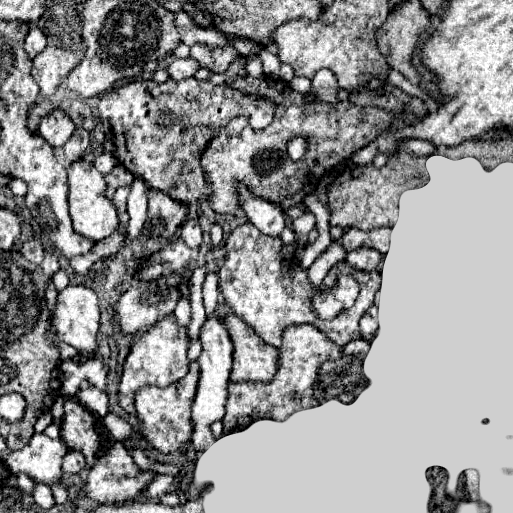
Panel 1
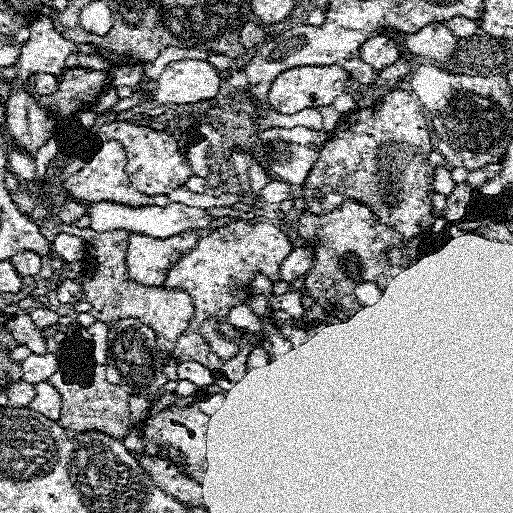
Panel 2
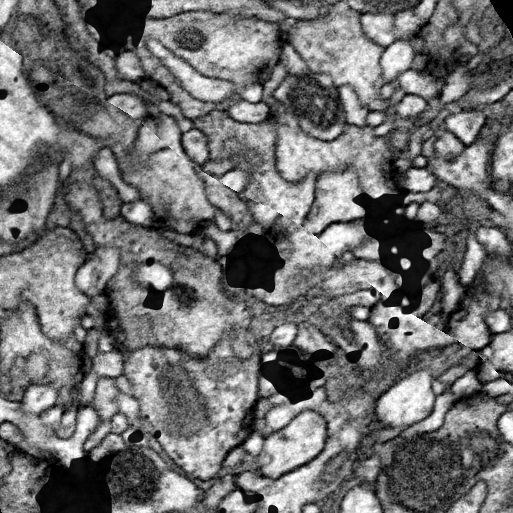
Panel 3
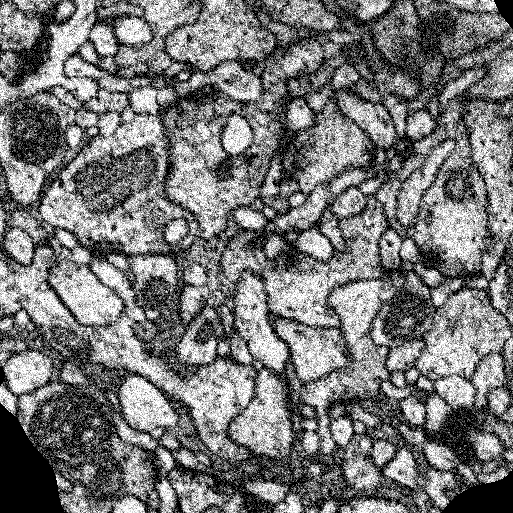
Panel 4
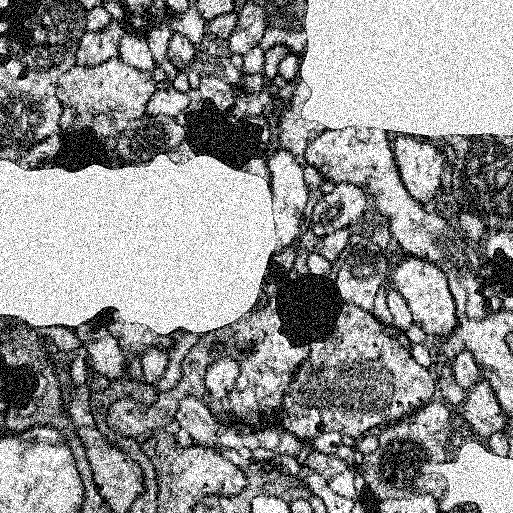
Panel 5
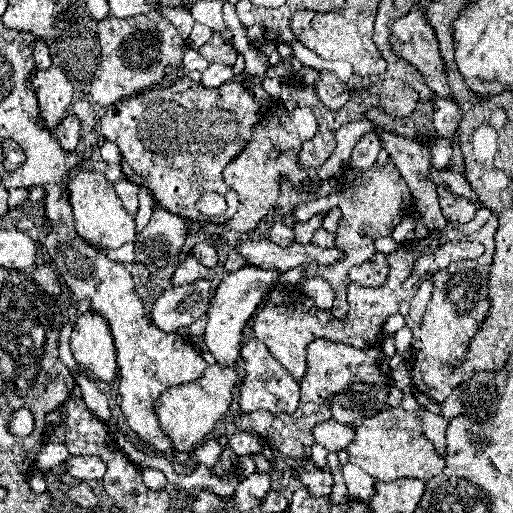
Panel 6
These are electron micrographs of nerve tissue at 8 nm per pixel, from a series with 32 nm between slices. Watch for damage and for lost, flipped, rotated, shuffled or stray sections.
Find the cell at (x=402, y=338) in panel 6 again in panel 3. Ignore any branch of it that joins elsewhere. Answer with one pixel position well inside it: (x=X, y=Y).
(x=253, y=92)

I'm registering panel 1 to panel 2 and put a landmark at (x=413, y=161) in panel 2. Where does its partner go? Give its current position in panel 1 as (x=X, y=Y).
(x=167, y=96)

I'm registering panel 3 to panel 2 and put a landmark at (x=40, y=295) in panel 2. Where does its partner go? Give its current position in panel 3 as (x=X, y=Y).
(x=423, y=124)

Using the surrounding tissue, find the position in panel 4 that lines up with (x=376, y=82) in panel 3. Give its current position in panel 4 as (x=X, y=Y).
(x=433, y=375)

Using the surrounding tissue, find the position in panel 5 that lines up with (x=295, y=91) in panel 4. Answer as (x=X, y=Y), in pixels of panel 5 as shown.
(x=151, y=389)

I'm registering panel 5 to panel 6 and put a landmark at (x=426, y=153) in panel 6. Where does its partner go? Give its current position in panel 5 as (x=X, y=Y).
(x=92, y=366)

